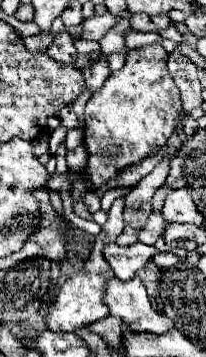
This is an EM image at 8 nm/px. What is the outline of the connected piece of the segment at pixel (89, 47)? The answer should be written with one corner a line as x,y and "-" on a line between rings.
74,38
74,46
76,46
78,54
88,54
88,52
100,50
98,42
90,42
90,40
84,40
84,38

